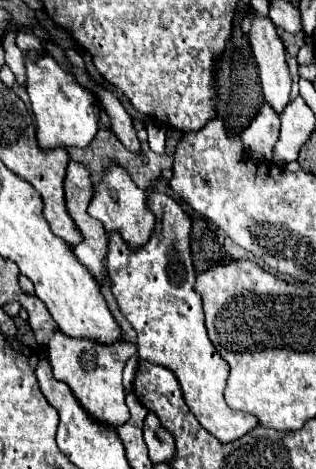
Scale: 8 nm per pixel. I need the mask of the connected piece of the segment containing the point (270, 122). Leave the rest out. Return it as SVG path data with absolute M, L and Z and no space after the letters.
M263 105L259 115L241 133L243 149L255 161L261 161L261 163L271 161L277 139L279 139L279 115L269 105Z

